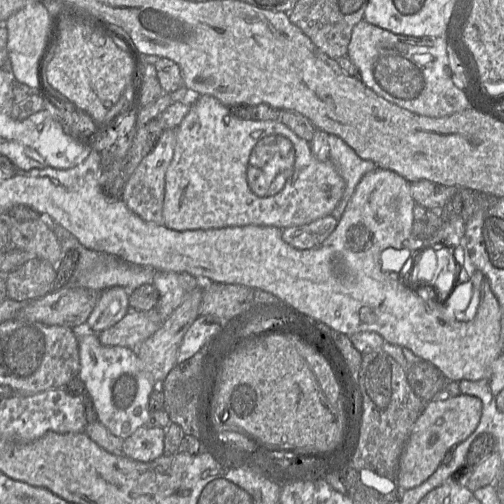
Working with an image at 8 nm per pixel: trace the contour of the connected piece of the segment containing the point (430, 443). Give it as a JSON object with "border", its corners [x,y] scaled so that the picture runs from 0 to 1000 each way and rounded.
{"border":[[[925,782],[867,788],[845,798],[825,833],[794,907],[790,958],[804,972],[845,954],[875,921],[899,885],[925,873],[946,849],[956,821],[956,796]]]}

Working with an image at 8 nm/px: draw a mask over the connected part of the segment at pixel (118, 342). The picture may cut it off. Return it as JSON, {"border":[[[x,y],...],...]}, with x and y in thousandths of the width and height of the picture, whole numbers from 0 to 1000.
{"border":[[[308,615],[260,617],[228,645],[192,663],[198,679],[212,687],[242,687],[272,692],[302,667],[327,635]]]}

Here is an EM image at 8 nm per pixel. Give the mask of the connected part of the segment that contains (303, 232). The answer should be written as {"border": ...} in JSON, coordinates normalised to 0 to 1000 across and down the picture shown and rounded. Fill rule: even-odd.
{"border":[[[649,427],[611,444],[569,450],[560,454],[560,472],[587,494],[615,494],[641,482],[665,456],[671,438]]]}

